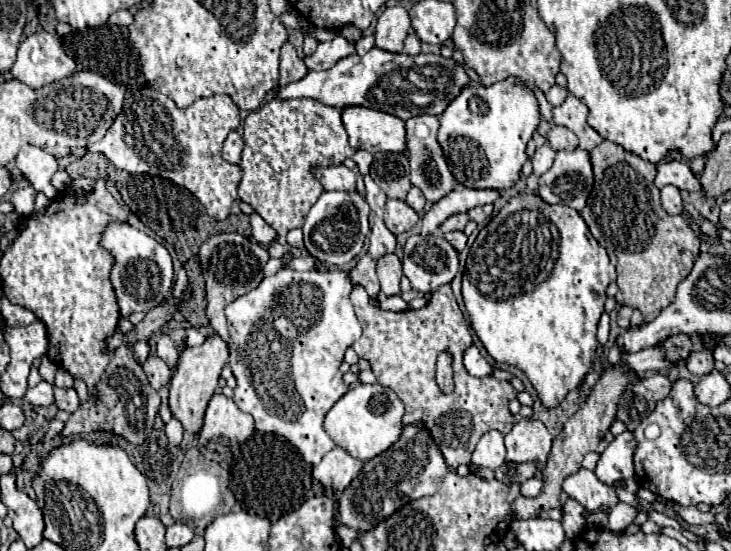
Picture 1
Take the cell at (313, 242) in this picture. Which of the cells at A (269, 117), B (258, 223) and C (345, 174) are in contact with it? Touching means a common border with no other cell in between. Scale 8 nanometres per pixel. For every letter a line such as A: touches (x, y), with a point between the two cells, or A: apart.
A: touches (311, 207)
B: apart
C: touches (340, 190)

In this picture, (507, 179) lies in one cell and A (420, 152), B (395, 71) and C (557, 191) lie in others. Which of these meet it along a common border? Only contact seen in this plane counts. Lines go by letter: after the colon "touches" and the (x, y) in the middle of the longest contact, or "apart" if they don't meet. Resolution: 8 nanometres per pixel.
A: touches (443, 153)
B: touches (455, 97)
C: apart

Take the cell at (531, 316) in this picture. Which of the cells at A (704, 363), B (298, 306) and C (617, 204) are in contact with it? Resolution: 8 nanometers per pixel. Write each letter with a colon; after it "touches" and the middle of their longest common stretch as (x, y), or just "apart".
A: apart
B: apart
C: touches (599, 244)

